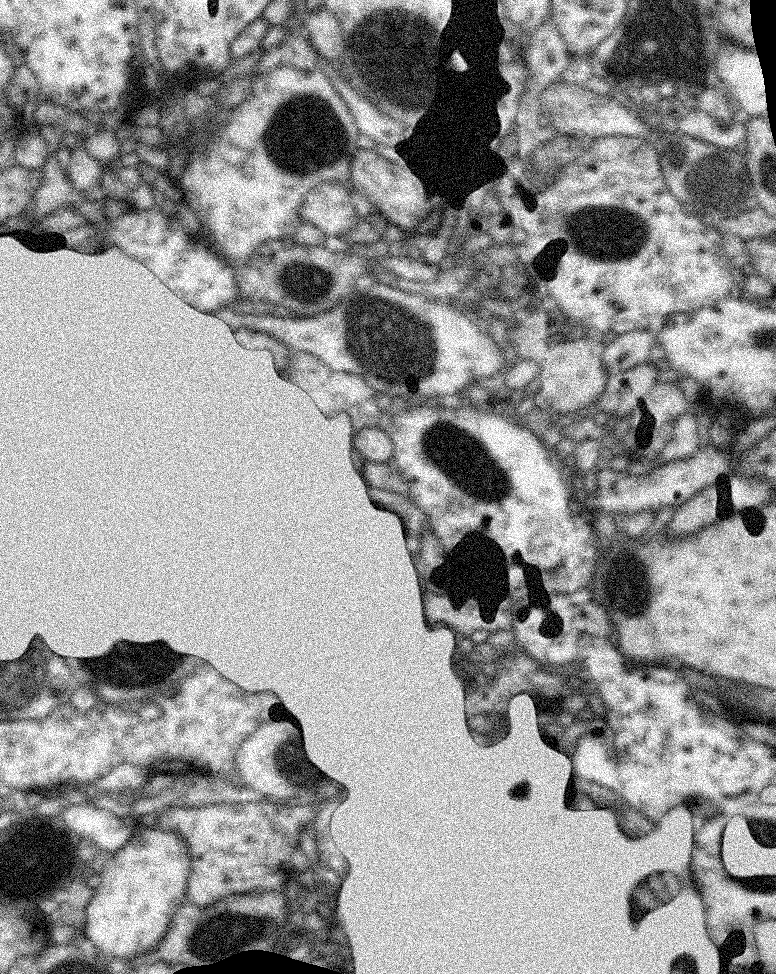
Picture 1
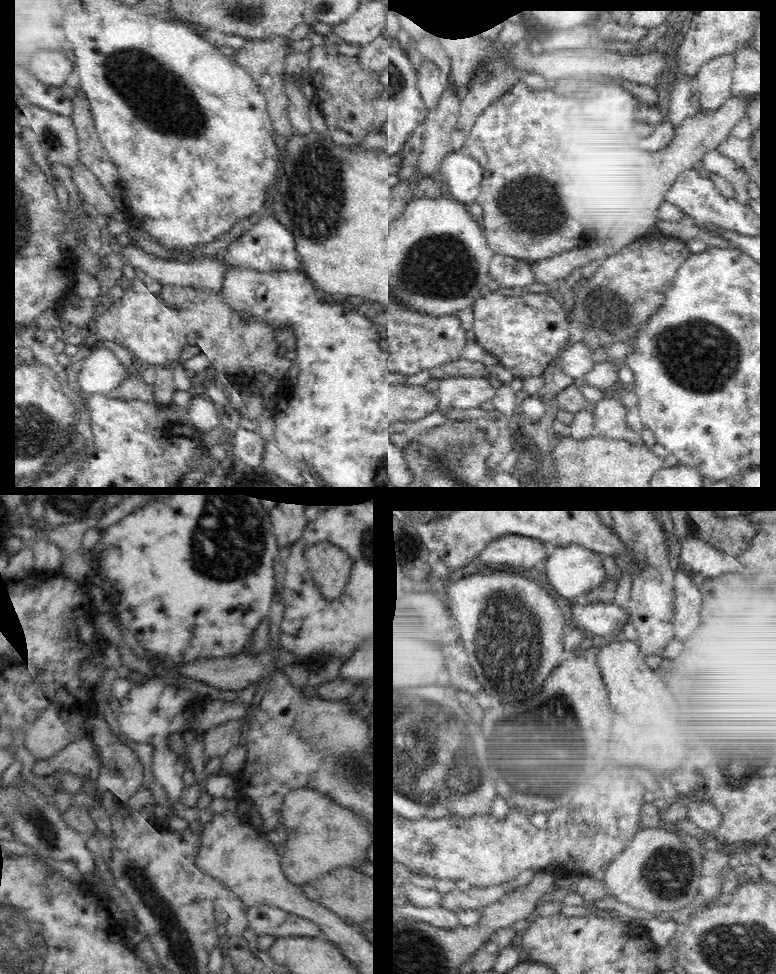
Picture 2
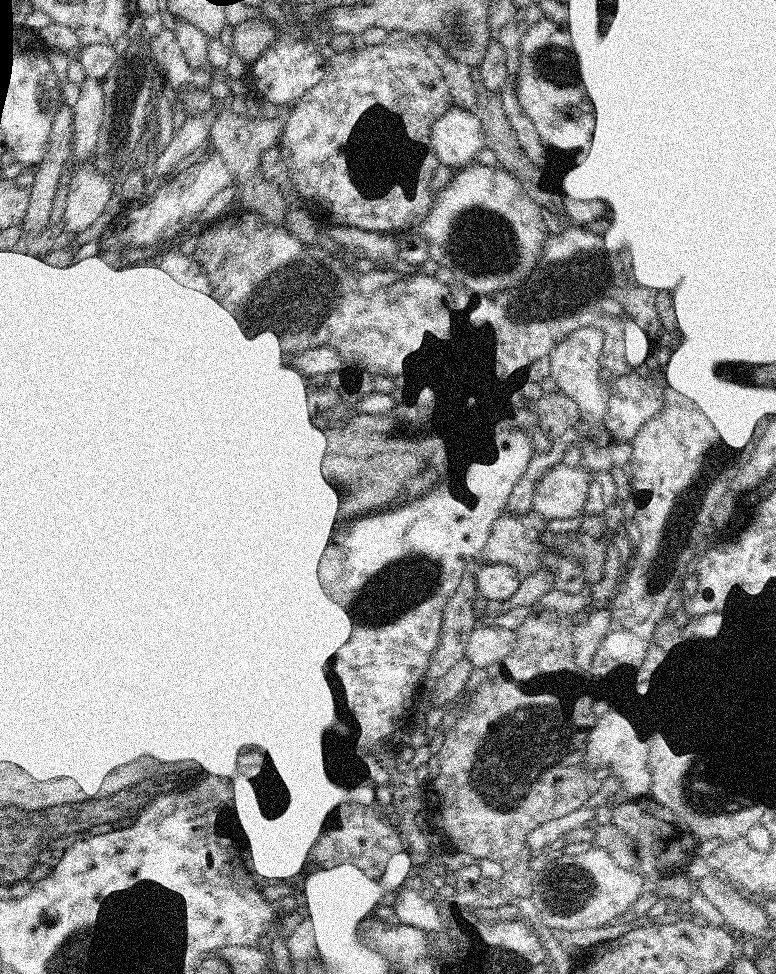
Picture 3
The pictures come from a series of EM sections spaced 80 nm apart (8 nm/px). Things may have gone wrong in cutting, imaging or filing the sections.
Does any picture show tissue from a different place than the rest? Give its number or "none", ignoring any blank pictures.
none

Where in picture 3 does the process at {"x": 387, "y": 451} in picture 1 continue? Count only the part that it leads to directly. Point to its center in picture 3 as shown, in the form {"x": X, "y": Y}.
{"x": 497, "y": 582}

